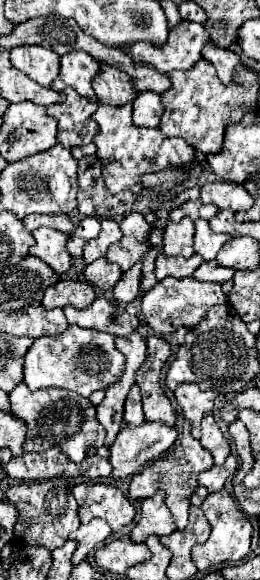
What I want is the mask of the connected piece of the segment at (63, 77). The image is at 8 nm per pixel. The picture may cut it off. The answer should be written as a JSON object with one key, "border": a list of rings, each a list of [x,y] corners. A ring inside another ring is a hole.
{"border":[[[70,51],[60,57],[60,75],[54,79],[52,89],[62,91],[64,87],[76,89],[80,95],[94,99],[92,77],[98,73],[98,61],[86,51]]]}

